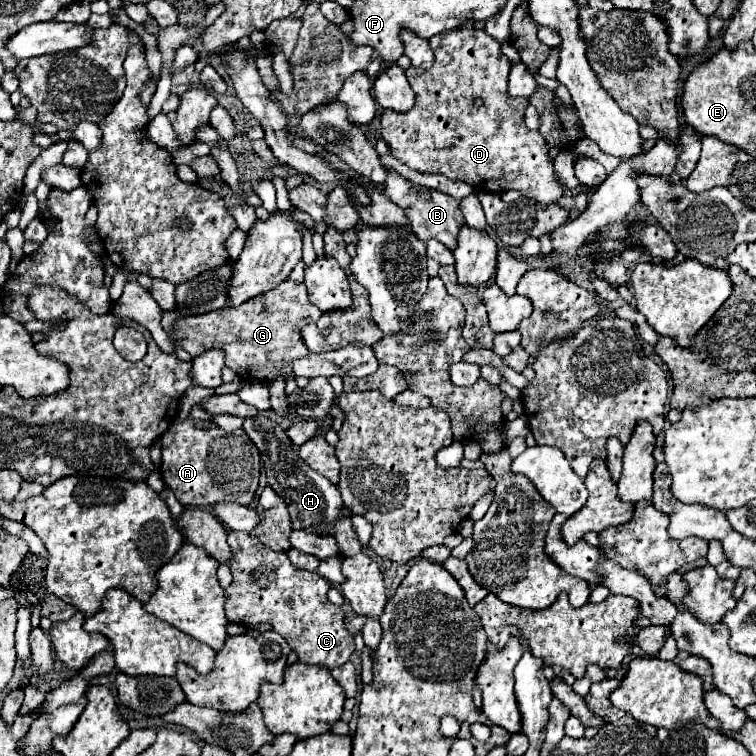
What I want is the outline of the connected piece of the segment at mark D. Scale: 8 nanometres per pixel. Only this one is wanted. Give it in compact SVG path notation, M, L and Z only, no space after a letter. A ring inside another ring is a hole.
M464 24L464 28L432 36L430 48L436 56L430 70L414 66L406 70L406 78L416 94L414 108L404 114L394 110L382 112L382 138L388 142L392 156L416 172L442 174L452 180L462 180L476 192L502 194L504 190L518 190L522 196L534 198L544 206L558 204L564 196L564 186L554 172L554 160L548 154L546 140L538 130L528 130L524 124L528 100L510 98L506 92L510 62L502 54L500 44L496 44L496 40L492 40L486 32L474 30L474 24ZM472 98L482 98L484 104L476 108L472 106Z

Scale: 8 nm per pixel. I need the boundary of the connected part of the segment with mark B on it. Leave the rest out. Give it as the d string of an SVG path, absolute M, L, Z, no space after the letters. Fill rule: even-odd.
M390 170L388 178L386 178L386 186L384 186L384 194L390 196L392 202L396 202L398 206L404 208L412 230L420 236L420 240L424 238L434 238L438 242L442 242L448 250L456 248L456 236L460 226L464 224L462 212L458 208L458 200L454 200L448 194L442 194L438 190L424 190L416 184L410 184L406 178L402 178L398 172Z

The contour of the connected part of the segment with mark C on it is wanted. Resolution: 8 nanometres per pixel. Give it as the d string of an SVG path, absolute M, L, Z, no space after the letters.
M230 530L228 546L232 550L230 570L234 576L232 584L224 590L228 622L248 626L270 622L304 664L320 664L332 670L350 660L350 654L356 648L354 638L344 626L342 608L326 598L326 592L330 590L326 578L318 572L292 566L286 552L274 552L256 536L244 532Z

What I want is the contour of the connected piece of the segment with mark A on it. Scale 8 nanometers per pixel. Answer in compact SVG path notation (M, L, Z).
M186 420L174 424L160 442L160 474L182 506L196 504L212 508L222 502L248 506L252 502L260 476L260 452L242 428L224 432L208 420Z

